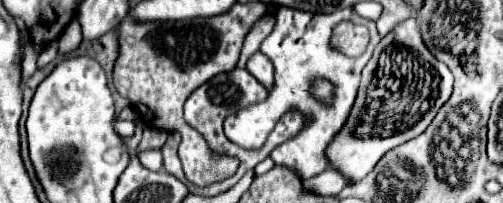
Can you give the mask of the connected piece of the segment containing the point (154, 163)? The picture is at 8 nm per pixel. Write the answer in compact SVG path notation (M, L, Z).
M148 150L146 154L142 154L140 162L142 162L144 168L154 170L154 172L156 172L156 170L162 170L162 166L164 166L164 162L162 162L162 152L160 152L160 150Z

